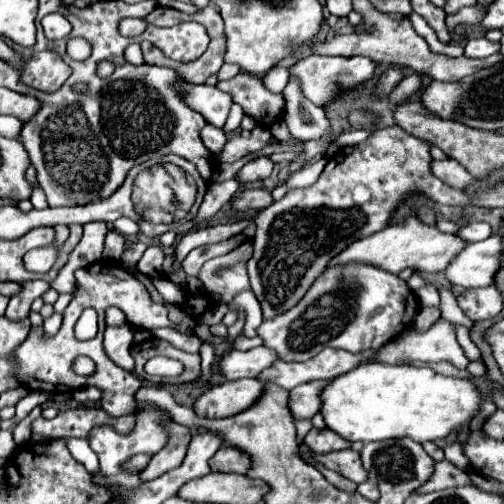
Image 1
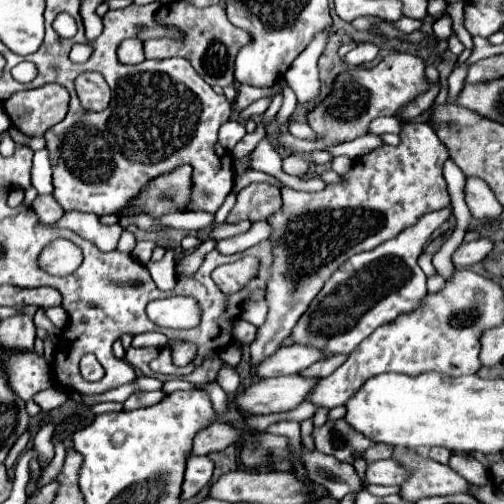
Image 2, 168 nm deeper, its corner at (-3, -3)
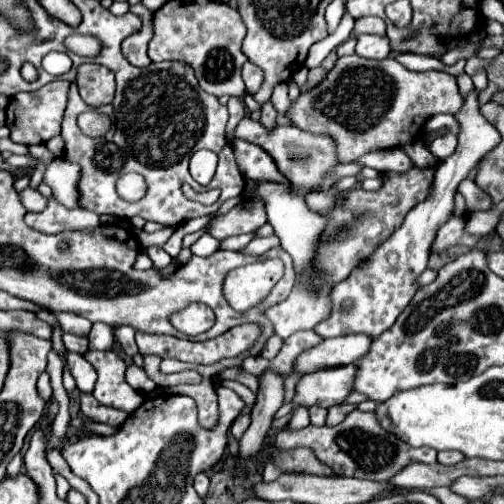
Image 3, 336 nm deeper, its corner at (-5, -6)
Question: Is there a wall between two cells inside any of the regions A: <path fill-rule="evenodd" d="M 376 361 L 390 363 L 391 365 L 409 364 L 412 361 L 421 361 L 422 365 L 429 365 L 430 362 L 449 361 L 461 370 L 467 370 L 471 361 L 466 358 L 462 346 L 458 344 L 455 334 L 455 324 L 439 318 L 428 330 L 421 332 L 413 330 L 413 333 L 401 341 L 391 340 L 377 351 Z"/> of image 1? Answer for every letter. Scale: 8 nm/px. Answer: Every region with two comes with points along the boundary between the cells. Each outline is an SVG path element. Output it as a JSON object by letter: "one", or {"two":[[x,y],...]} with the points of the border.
{"A":"one"}

